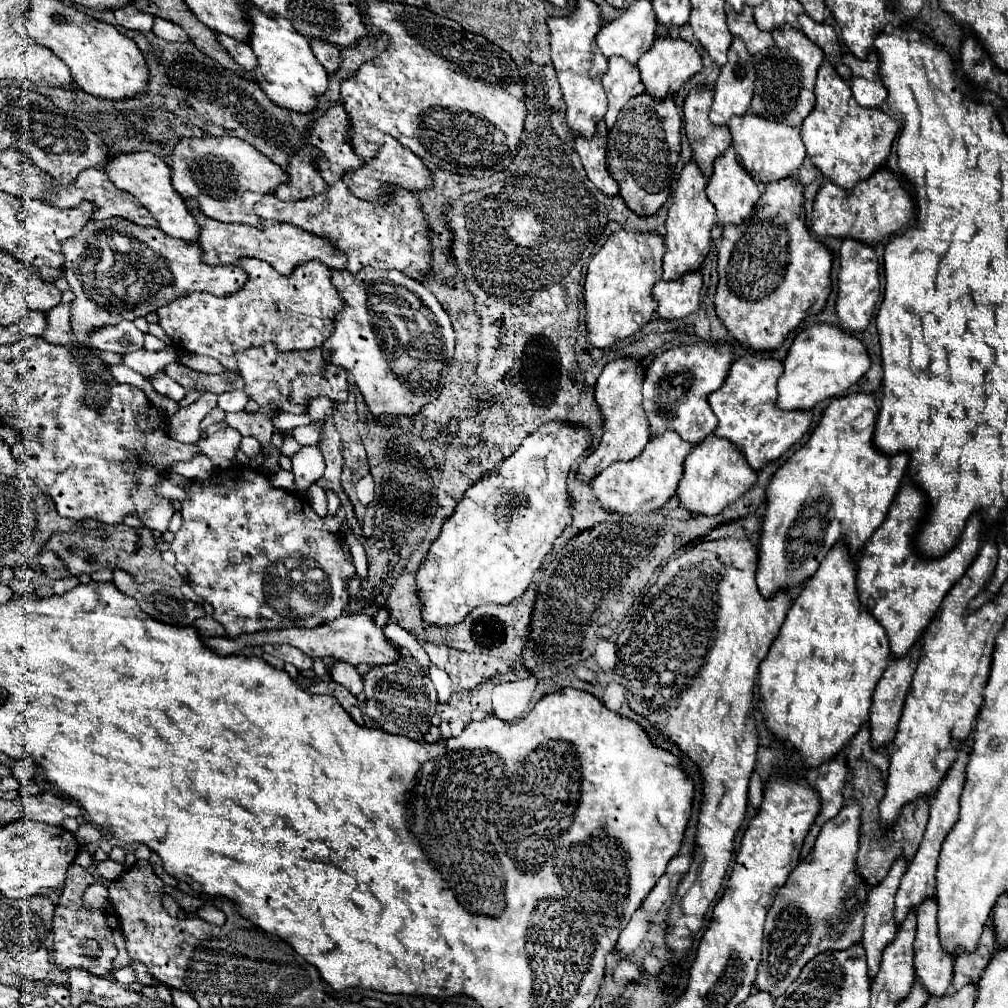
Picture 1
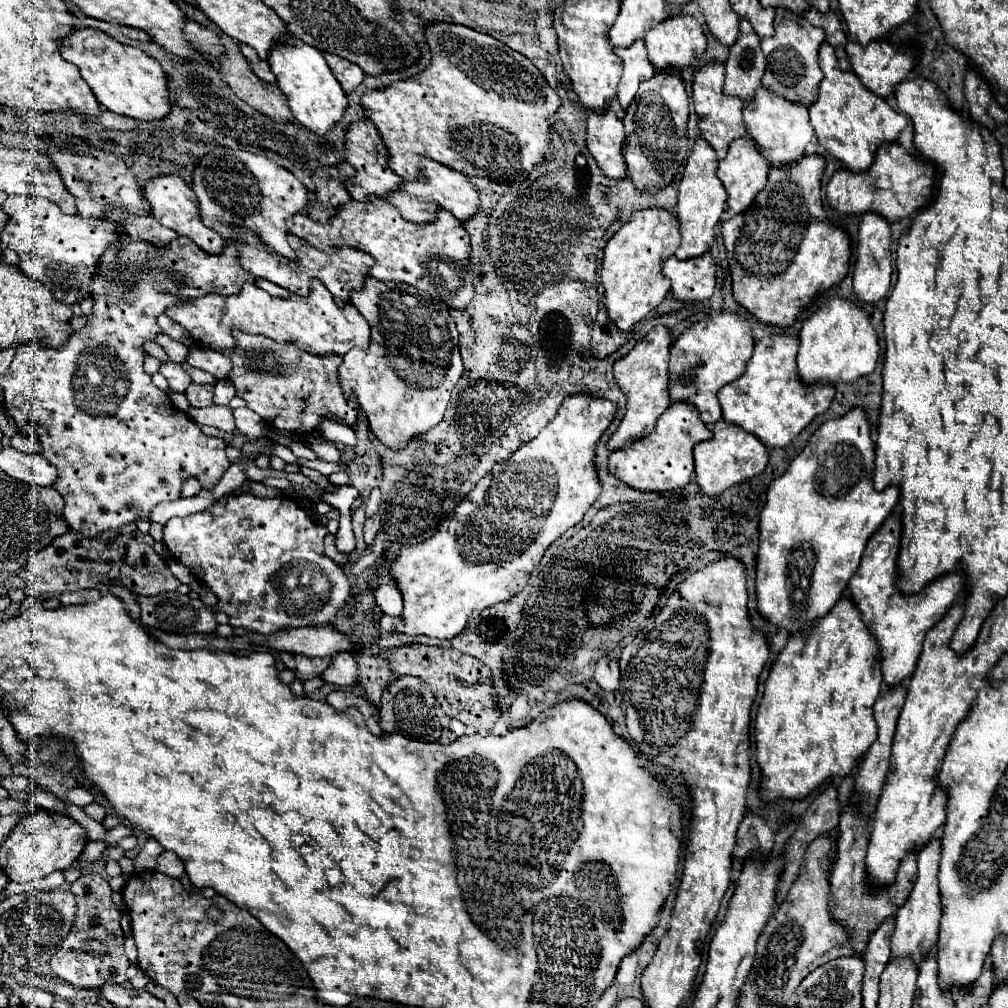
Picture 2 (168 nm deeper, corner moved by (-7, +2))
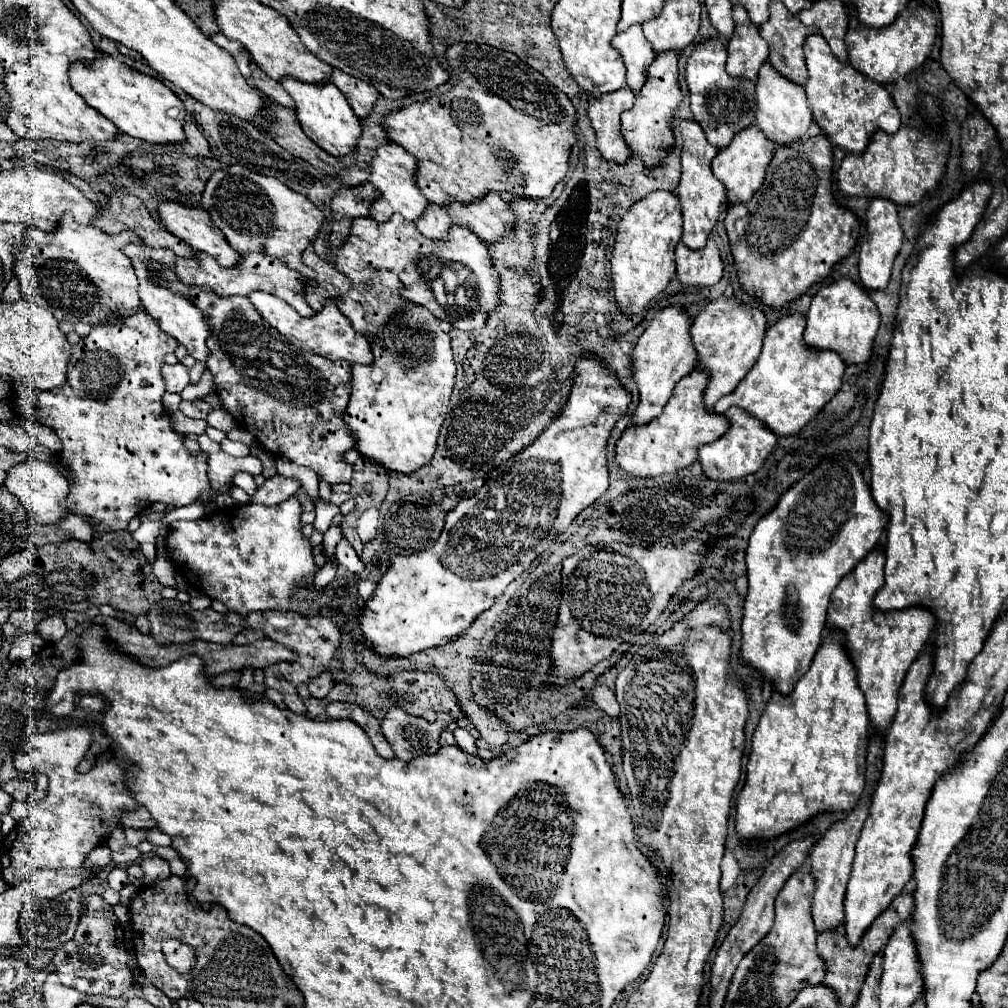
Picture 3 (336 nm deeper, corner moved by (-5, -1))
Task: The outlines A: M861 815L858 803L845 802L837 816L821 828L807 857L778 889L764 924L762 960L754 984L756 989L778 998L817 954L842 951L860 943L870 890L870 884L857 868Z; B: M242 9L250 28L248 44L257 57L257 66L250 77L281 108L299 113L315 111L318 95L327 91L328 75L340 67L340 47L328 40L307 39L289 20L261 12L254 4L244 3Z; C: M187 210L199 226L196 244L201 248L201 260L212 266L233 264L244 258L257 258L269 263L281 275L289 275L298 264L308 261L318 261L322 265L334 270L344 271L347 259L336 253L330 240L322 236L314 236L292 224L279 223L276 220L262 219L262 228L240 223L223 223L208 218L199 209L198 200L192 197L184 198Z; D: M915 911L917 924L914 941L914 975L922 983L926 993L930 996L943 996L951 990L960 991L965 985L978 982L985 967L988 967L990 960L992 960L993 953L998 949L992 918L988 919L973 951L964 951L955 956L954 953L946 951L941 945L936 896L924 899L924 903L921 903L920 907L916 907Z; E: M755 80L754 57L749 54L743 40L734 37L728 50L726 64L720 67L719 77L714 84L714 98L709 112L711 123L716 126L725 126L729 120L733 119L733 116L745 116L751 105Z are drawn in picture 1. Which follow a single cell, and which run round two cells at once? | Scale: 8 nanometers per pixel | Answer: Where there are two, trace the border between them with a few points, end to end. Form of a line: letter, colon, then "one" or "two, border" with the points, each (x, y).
A: one
B: two, border (308, 38), (312, 54), (324, 68), (327, 75)
C: one
D: two, border (955, 956), (953, 975), (949, 986), (951, 989)
E: one

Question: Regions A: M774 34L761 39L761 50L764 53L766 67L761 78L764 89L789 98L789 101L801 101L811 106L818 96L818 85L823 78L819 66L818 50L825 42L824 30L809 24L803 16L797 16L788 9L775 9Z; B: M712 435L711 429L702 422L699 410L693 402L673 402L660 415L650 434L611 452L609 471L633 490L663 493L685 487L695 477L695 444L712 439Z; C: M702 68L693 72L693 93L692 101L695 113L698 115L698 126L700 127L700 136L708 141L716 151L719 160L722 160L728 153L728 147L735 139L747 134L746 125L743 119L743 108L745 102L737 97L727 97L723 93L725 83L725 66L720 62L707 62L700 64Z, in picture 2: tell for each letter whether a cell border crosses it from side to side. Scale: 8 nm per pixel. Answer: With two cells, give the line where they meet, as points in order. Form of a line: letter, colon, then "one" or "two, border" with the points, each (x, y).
A: one
B: one
C: one

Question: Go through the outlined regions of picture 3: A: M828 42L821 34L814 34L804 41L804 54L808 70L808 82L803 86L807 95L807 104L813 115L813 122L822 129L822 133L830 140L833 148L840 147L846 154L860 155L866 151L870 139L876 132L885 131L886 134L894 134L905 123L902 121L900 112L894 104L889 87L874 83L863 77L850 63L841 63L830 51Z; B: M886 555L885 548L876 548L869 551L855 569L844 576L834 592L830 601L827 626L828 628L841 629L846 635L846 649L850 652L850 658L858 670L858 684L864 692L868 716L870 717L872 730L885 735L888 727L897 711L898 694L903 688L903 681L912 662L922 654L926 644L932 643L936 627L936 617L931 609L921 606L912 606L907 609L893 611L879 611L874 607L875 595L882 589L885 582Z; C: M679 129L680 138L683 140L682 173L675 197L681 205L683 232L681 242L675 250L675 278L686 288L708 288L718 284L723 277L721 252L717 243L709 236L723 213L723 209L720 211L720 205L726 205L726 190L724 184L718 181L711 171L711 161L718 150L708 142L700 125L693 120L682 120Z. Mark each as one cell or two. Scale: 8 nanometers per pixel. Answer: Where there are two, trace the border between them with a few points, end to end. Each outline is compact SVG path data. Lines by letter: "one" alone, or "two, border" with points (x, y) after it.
A: one
B: one
C: two, border (709, 238), (698, 249), (688, 248), (680, 242)

